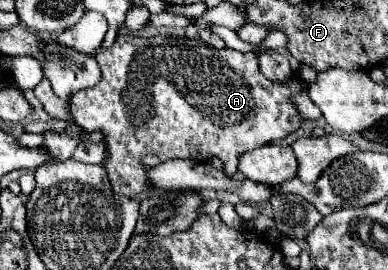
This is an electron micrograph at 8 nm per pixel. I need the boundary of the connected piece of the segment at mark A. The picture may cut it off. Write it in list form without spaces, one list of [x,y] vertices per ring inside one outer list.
[[[118,35],[114,45],[96,55],[102,79],[90,89],[80,89],[70,97],[70,115],[88,133],[100,131],[104,135],[104,147],[108,157],[104,169],[112,183],[114,193],[134,197],[144,191],[152,191],[154,185],[148,177],[148,169],[168,159],[192,159],[210,161],[218,157],[222,161],[224,175],[236,175],[236,159],[240,151],[256,149],[264,143],[284,139],[302,125],[302,117],[294,107],[292,95],[306,89],[294,73],[286,81],[270,81],[258,71],[258,55],[240,53],[224,47],[216,49],[200,39],[156,35],[156,37],[132,37]]]

